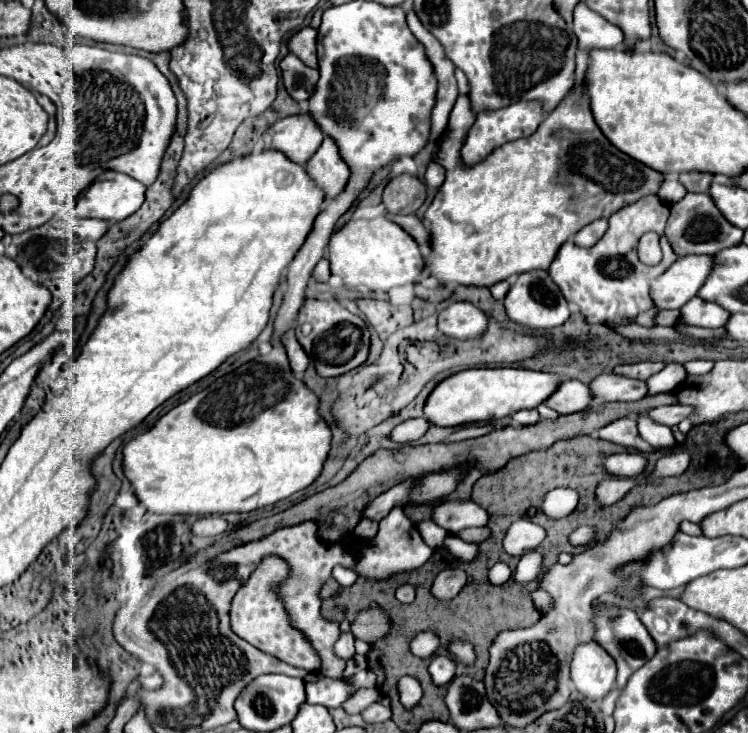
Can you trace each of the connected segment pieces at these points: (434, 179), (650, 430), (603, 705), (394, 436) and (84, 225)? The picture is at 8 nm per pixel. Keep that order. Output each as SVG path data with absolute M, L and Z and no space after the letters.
M430 162L424 180L426 180L426 184L430 188L438 188L444 182L444 168L440 164L436 164L436 162Z
M638 414L638 432L640 436L644 436L644 440L648 440L652 444L654 450L670 450L676 446L676 440L672 436L672 430L664 424L654 422L648 414Z
M614 688L608 696L604 696L598 704L600 704L600 710L602 710L602 714L604 716L612 716L612 712L614 712L614 704L616 704L616 698L618 698L618 688Z
M414 418L414 420L406 420L402 424L398 424L392 432L390 432L390 440L398 442L398 444L408 444L412 440L418 440L420 436L424 436L424 432L430 428L430 424L424 418Z
M80 220L80 236L88 238L92 242L100 240L104 236L106 228L108 228L108 222L104 222L104 220Z

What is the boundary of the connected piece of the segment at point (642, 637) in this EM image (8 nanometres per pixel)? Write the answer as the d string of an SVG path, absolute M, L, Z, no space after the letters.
M608 606L594 610L594 614L596 614L594 616L594 622L596 622L594 640L598 644L602 644L602 648L616 660L616 664L618 664L616 684L618 684L618 688L624 688L626 680L656 654L656 644L652 640L652 636L648 636L648 630L640 622L638 614L634 610L630 610L630 608L618 608L616 606L614 614L610 618L608 618Z

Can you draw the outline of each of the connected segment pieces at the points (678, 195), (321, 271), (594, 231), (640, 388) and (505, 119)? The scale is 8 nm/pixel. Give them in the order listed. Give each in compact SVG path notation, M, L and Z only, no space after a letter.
M676 176L672 178L664 178L664 182L658 188L658 196L666 202L666 204L676 204L676 200L682 200L686 194L686 188L676 180Z
M322 258L322 260L316 264L312 276L314 276L316 282L328 282L328 278L330 278L330 264L328 264L326 258Z
M600 218L600 220L594 220L590 222L586 228L582 228L576 236L574 236L574 242L578 246L584 246L584 248L590 248L592 244L596 244L604 232L608 230L608 218Z
M600 374L590 384L594 402L632 402L646 396L646 384L618 374Z
M530 100L530 102L516 102L498 110L484 110L478 114L474 126L470 128L466 142L462 146L462 158L466 164L476 164L480 160L484 160L494 148L510 142L510 140L518 140L518 138L526 138L530 134L536 132L536 128L540 126L540 122L544 120L544 110L542 104L538 100Z

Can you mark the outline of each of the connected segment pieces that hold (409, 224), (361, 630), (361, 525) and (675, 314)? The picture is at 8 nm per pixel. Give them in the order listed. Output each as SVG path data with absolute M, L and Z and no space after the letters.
M386 214L390 220L394 220L396 224L400 224L420 246L420 250L426 254L430 252L428 248L428 240L430 240L430 232L428 228L424 226L422 220L418 220L414 214L408 214L408 216L400 216L400 214Z
M371 603L367 610L362 610L356 617L356 638L380 640L388 632L388 616L380 612L376 603Z
M358 522L358 526L354 528L354 534L358 538L374 538L378 532L378 524L376 522Z
M662 310L660 311L655 318L656 325L660 326L674 326L685 324L680 320L680 311L679 310Z

